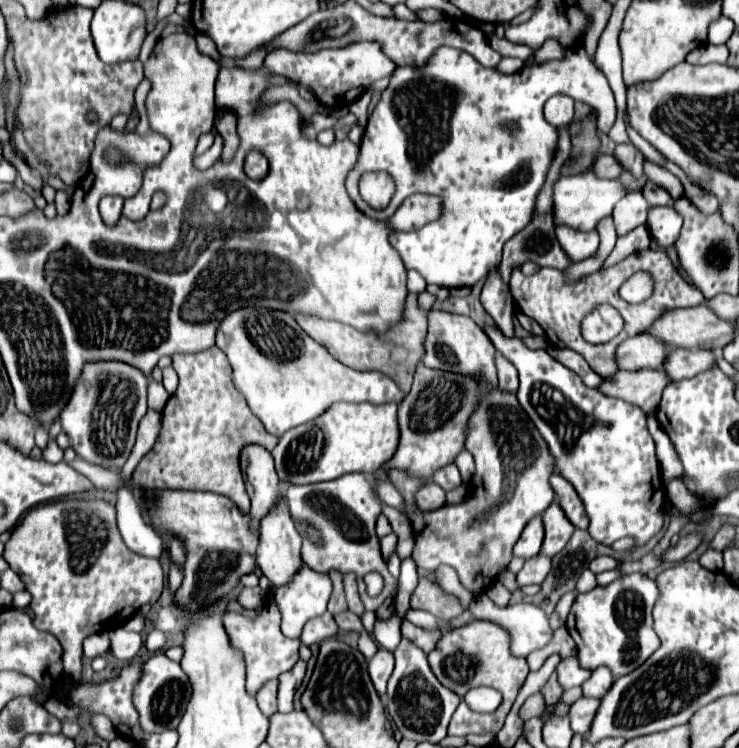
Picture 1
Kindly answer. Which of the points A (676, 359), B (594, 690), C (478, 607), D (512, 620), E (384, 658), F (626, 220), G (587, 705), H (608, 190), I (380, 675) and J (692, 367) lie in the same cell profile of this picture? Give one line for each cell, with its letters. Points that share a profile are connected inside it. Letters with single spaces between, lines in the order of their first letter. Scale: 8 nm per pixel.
A J
B
C D
E I
F
G
H

